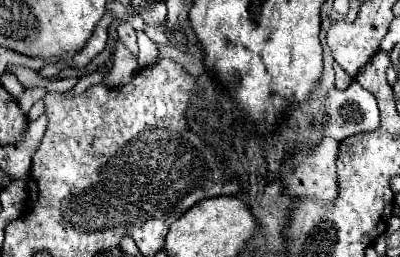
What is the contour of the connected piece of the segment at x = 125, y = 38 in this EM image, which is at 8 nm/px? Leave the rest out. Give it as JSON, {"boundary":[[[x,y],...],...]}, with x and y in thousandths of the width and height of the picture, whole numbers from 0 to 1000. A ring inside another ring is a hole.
{"boundary":[[[300,89],[300,105],[293,109],[293,132],[298,152],[323,191],[328,206],[335,206],[335,222],[343,226],[345,179],[340,121],[320,89]]]}

